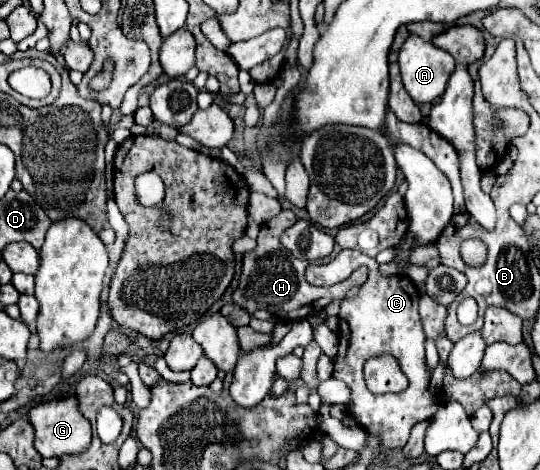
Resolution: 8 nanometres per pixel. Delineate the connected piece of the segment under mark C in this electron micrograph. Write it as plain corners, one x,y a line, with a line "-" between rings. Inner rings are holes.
378,269
370,271
368,281
360,287
354,299
344,299
340,307
338,325
338,355
334,359
332,377
344,381
352,389
352,401
348,413
370,433
380,433
384,449
403,448
410,437
412,425
422,419
430,419
438,411
438,397
430,391
430,371
424,359
424,331
418,315
420,293
408,277
394,275
384,277
-
382,353
392,353
402,371
406,373
410,385
402,393
374,395
366,389
362,367
366,359

